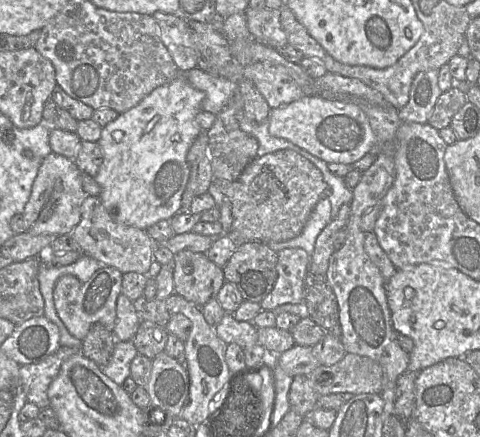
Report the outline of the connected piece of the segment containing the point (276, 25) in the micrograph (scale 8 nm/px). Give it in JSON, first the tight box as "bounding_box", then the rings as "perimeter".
{"bounding_box":[244,9,288,50],"perimeter":[[[251,9],[244,12],[248,29],[255,41],[280,50],[288,44],[280,24],[280,9]]]}

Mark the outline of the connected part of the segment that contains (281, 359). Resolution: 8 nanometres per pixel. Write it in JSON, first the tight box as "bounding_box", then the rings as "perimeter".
{"bounding_box":[269,345,320,377],"perimeter":[[[294,345],[291,349],[278,354],[275,364],[270,361],[269,371],[273,375],[275,366],[279,366],[291,377],[297,375],[309,375],[320,366],[320,363],[313,355],[312,347]]]}

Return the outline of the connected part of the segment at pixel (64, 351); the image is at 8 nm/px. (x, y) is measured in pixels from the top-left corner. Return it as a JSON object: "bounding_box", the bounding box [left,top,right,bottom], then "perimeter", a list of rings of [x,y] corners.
{"bounding_box":[20,346,80,410],"perimeter":[[[59,346],[44,360],[20,366],[20,377],[28,402],[35,404],[41,410],[50,407],[48,387],[58,375],[62,363],[75,353],[80,353],[80,351]]]}

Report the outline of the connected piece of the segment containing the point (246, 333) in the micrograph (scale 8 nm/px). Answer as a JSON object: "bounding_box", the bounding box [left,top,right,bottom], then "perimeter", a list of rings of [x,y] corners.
{"bounding_box":[215,313,258,349],"perimeter":[[[225,313],[215,333],[224,344],[236,343],[243,349],[258,343],[257,327],[253,322],[239,322],[232,313]]]}

